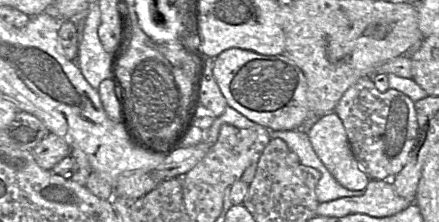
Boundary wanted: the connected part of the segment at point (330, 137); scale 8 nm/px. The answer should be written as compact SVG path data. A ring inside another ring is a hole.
M334 111L320 117L307 134L317 156L338 183L349 190L365 190L371 179L355 158L345 127Z

